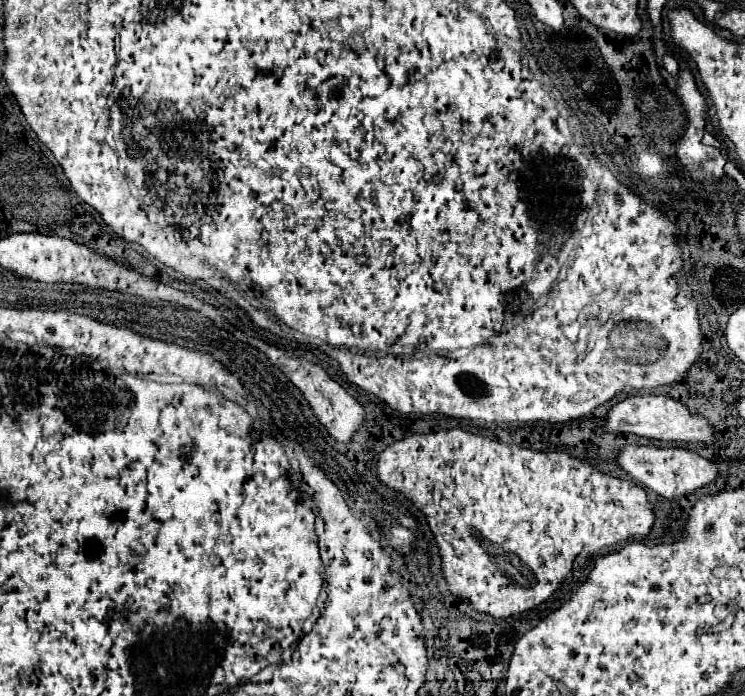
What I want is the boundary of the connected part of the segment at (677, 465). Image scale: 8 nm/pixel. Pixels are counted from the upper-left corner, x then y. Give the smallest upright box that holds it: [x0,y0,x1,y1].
[618,446,718,498]

